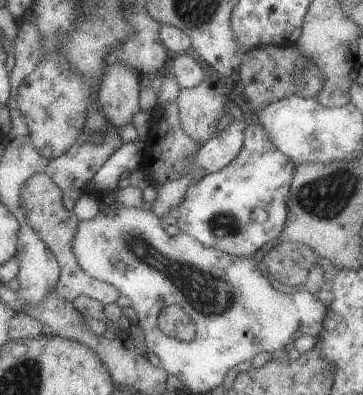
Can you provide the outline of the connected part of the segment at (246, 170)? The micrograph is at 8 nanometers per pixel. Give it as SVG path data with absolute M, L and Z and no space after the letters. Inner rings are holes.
M259 123L246 124L240 152L224 168L206 173L198 182L187 186L184 198L174 210L176 226L193 236L202 246L218 249L226 256L250 257L261 246L280 236L286 222L286 199L295 164L272 144Z

